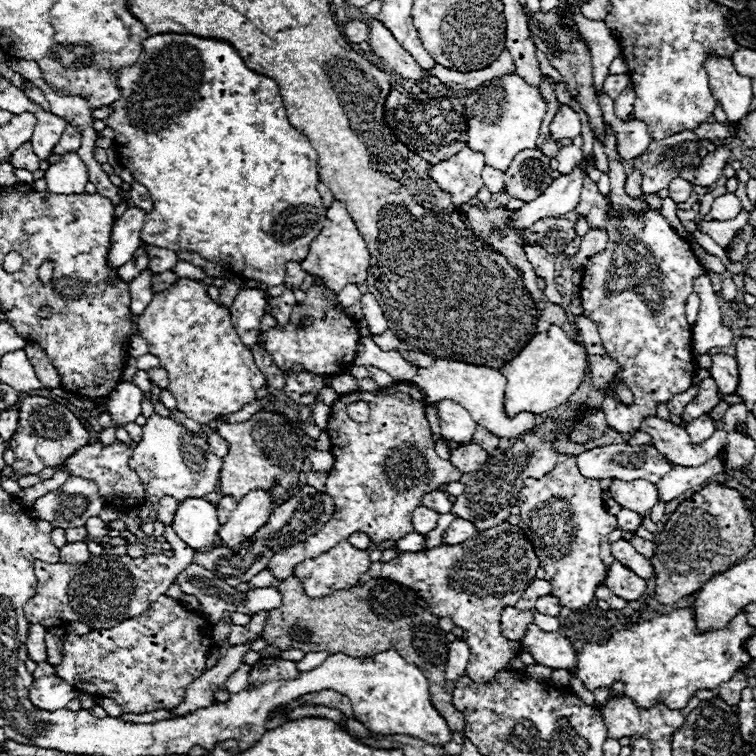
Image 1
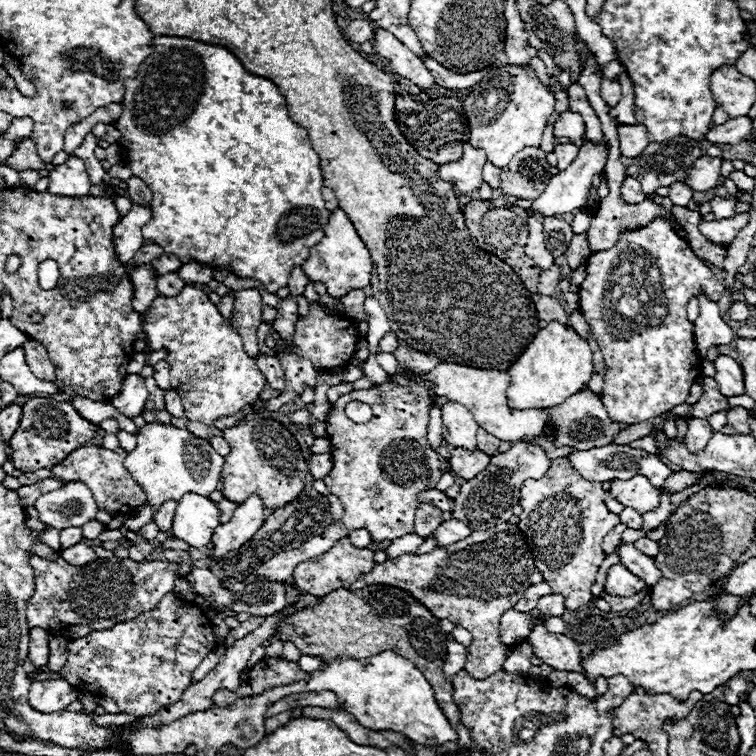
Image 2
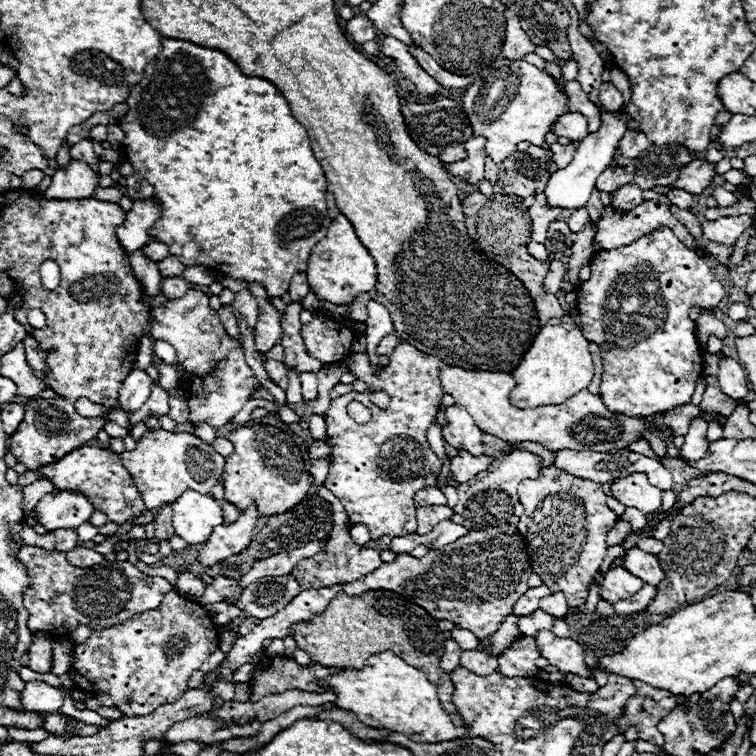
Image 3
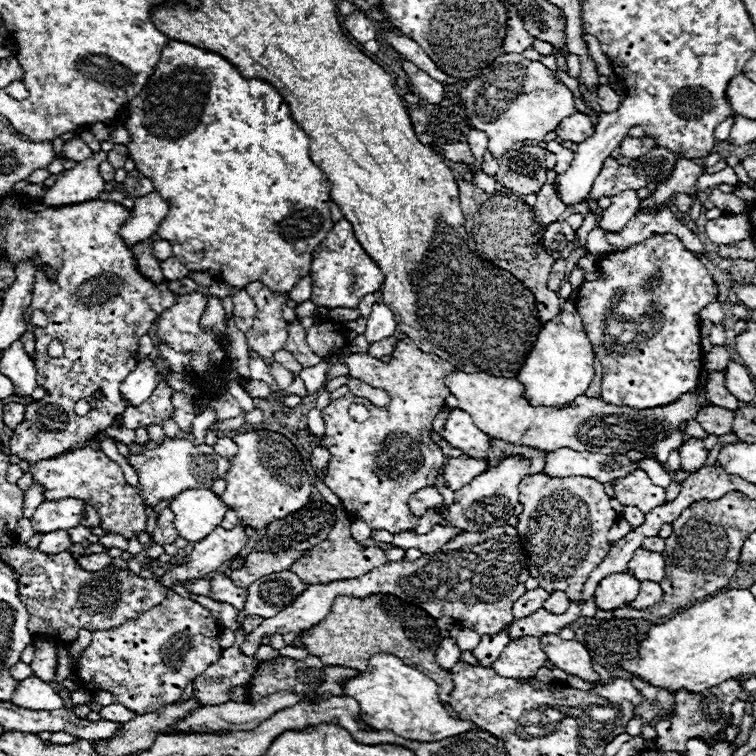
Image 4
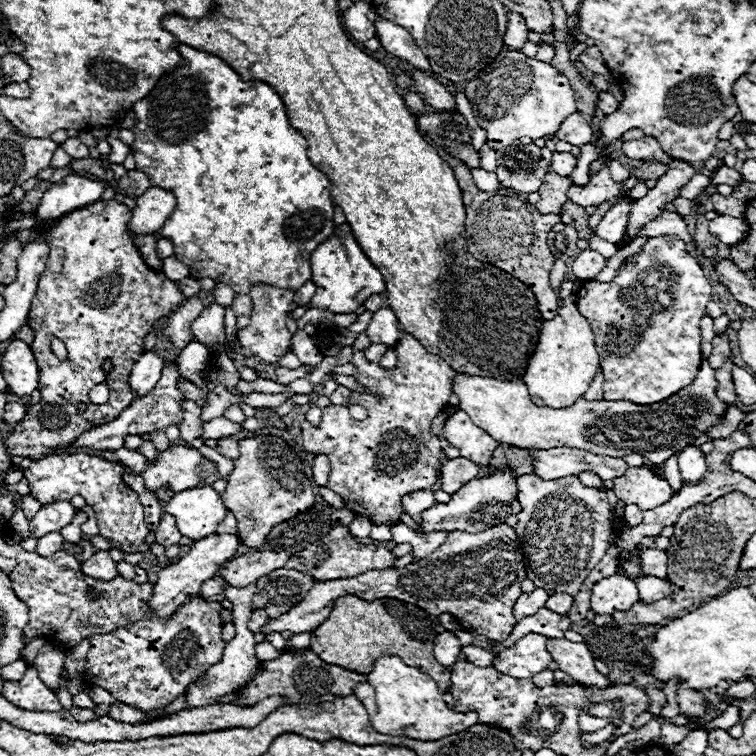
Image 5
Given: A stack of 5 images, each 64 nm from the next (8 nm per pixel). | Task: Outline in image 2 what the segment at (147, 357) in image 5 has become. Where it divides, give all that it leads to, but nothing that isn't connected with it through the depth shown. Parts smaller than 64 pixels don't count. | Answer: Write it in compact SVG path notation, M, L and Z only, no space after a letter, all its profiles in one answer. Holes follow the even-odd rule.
M128 374L122 384L122 390L116 398L112 398L112 406L118 408L124 416L136 418L142 414L142 408L148 398L148 388L140 374Z

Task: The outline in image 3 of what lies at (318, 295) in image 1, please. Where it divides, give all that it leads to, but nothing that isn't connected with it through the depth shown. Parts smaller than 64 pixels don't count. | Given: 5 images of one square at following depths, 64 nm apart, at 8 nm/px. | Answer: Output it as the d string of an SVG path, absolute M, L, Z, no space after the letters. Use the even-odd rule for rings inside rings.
M314 312L314 320L302 326L302 338L308 354L322 364L344 360L350 354L354 332L346 324L338 324L320 312Z

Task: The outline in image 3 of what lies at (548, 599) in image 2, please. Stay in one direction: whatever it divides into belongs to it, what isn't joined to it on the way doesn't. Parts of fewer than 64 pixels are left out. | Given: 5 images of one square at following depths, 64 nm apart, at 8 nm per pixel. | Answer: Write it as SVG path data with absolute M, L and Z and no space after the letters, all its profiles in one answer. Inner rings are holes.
M556 592L556 594L550 594L548 598L542 598L540 600L540 608L556 618L562 618L568 610L568 604L566 604L566 598L562 592Z

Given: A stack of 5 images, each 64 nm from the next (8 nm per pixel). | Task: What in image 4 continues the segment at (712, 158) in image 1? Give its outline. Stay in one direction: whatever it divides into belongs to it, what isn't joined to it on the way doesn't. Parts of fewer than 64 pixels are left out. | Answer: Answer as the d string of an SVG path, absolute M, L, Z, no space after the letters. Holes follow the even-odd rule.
M678 160L672 174L664 182L658 182L656 190L652 190L652 194L648 198L640 200L638 210L644 210L644 208L658 210L658 206L668 204L676 192L680 192L680 194L694 192L694 182L700 174L704 174L704 168L700 168L696 162Z

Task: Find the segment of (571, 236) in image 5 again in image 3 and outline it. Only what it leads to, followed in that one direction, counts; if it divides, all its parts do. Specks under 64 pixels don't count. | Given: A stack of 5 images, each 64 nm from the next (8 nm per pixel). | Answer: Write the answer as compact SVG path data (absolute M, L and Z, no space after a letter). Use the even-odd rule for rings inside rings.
M564 220L550 222L548 234L546 234L546 252L552 260L564 260L572 254L572 230Z

